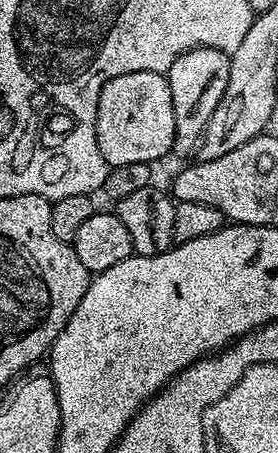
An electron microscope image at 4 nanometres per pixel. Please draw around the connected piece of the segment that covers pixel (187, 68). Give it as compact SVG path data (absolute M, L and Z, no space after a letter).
M197 47L179 55L175 63L171 63L168 71L171 87L171 107L175 107L175 143L172 156L192 158L205 134L211 115L215 115L215 107L219 107L219 99L223 99L223 91L227 91L227 75L229 74L230 54L212 49Z

